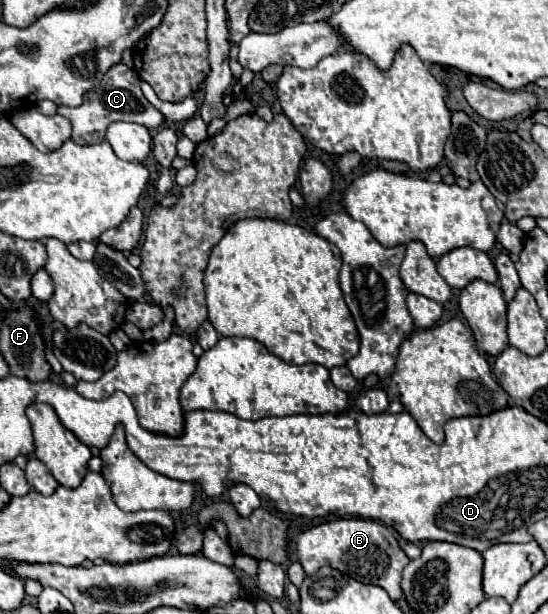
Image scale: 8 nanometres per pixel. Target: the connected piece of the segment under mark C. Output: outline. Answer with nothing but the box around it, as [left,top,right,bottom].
[57,62,163,144]

